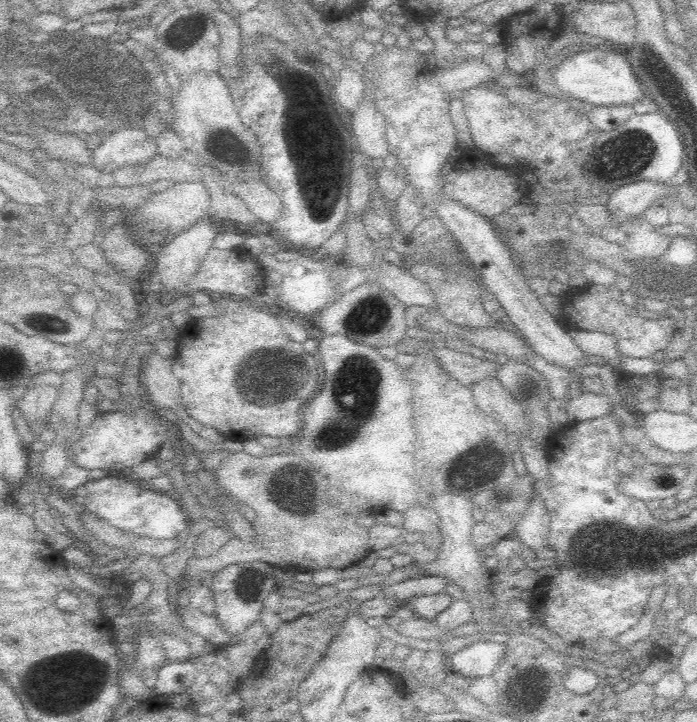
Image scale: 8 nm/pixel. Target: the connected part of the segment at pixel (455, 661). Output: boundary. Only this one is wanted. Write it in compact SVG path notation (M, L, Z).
M476 642L452 656L452 670L470 678L488 676L488 672L492 672L492 666L496 666L500 658L504 658L504 654L506 654L504 644Z

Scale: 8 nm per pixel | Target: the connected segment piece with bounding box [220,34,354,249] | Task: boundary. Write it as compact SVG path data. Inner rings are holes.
M260 34L260 36L254 36L254 38L250 40L250 44L242 44L242 56L244 56L244 60L242 60L242 70L240 70L240 64L238 64L238 60L236 60L234 66L224 68L224 70L220 70L220 72L222 72L222 76L226 78L226 82L228 82L228 86L230 86L230 94L232 94L232 98L234 98L234 104L236 104L238 112L240 112L240 120L256 134L256 140L260 142L260 165L264 168L264 179L266 179L266 184L268 184L270 188L273 188L274 192L277 192L277 195L282 201L283 215L274 221L272 228L278 232L282 247L291 249L296 248L296 246L318 248L320 244L324 244L324 242L340 228L340 224L342 224L342 220L344 220L344 216L346 216L346 210L348 210L346 200L348 200L348 186L350 186L350 174L352 174L352 166L350 166L352 162L350 162L350 160L352 160L352 148L354 148L354 140L352 140L352 138L354 138L354 136L350 134L350 130L346 130L346 128L342 126L342 120L338 118L338 114L336 114L336 110L334 110L335 103L333 100L330 100L332 87L328 86L328 82L322 78L320 72L316 72L316 68L314 68L312 64L302 62L298 56L294 56L294 50L292 50L290 46L278 42L278 39L273 36L264 36L264 34Z

